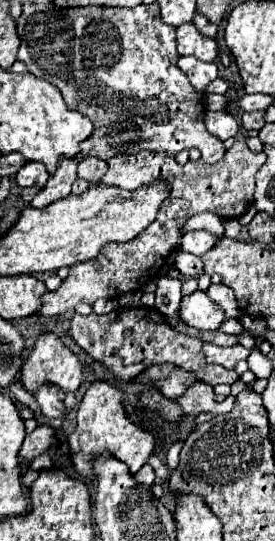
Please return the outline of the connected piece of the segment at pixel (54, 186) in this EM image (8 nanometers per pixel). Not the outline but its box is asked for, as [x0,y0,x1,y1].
[30,160,78,208]

